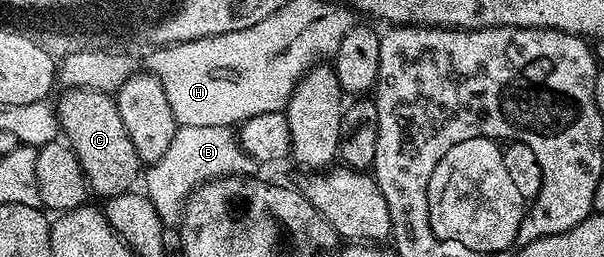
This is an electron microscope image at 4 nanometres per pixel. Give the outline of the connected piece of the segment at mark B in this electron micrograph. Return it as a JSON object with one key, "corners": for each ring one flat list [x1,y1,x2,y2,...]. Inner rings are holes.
{"corners":[[178,126,163,157,150,164,143,175,143,191,156,209,164,226,176,226,182,219,186,198,197,187,211,179,227,175,256,176,261,165,245,154,236,132,227,126]]}

